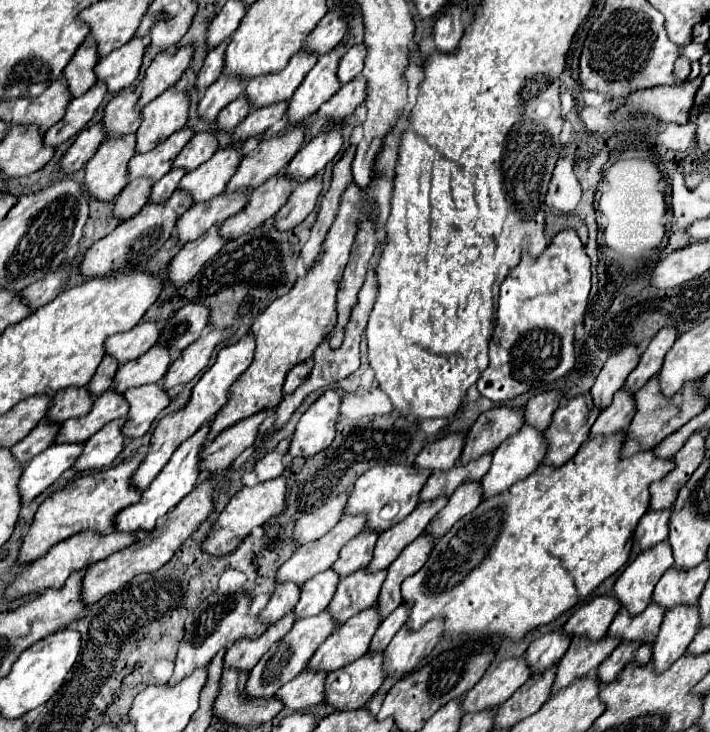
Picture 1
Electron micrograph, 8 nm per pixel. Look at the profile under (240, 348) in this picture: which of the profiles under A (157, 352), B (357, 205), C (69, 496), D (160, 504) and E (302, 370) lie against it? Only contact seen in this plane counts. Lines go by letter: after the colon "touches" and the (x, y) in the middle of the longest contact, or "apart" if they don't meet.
A: apart
B: touches (239, 376)
C: touches (134, 471)
D: touches (173, 452)
E: apart

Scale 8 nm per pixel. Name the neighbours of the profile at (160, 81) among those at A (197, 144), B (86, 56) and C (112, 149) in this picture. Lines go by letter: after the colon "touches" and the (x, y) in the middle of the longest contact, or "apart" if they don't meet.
A: apart
B: apart
C: apart

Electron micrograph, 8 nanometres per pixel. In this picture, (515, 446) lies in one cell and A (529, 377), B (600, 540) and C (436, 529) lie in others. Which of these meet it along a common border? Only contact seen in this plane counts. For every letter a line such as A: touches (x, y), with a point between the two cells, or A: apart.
A: apart
B: touches (512, 484)
C: touches (482, 489)

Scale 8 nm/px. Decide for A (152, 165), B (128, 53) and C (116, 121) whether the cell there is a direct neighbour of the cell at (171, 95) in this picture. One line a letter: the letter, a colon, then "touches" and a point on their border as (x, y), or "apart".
A: touches (160, 142)
B: apart
C: touches (140, 123)

